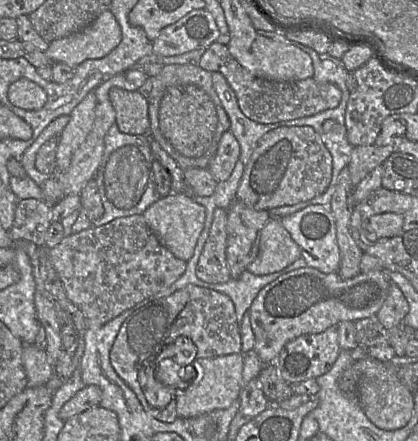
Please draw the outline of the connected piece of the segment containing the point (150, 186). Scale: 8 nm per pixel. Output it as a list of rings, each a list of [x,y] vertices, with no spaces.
[[[116,123],[110,127],[104,138],[104,154],[94,175],[104,214],[92,227],[103,226],[116,218],[143,214],[161,198],[153,179],[153,159],[149,135],[122,133]]]

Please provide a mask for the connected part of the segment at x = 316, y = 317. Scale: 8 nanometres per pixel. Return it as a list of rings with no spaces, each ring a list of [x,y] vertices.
[[[304,267],[281,275],[260,290],[249,309],[250,324],[255,336],[253,350],[264,365],[274,363],[282,348],[291,340],[308,334],[316,334],[343,321],[358,321],[373,317],[384,304],[390,288],[390,280],[384,270],[360,272],[353,278],[343,279],[338,272],[325,274],[315,268]]]

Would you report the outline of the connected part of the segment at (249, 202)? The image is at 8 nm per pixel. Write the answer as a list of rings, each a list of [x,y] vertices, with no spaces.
[[[282,126],[264,134],[258,141],[237,190],[236,200],[254,210],[294,205],[311,200],[328,188],[332,157],[319,135],[309,126]]]

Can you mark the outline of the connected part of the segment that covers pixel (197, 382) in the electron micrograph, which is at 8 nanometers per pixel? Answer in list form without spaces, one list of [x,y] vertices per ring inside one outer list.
[[[234,353],[218,356],[214,358],[195,359],[192,363],[195,369],[195,377],[191,380],[188,387],[181,392],[177,392],[176,413],[180,418],[191,418],[214,410],[228,408],[236,399],[240,400],[242,390],[242,371],[243,371],[243,353]]]

